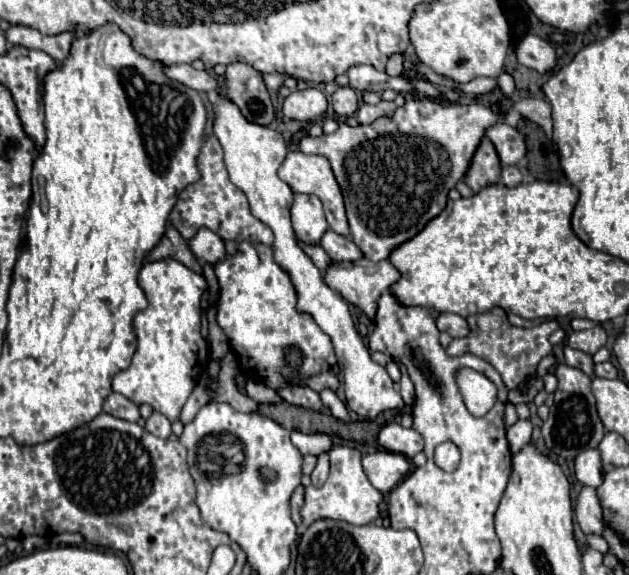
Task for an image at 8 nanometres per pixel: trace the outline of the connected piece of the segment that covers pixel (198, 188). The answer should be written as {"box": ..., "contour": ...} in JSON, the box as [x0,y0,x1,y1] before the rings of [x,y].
{"box":[170,136,272,246],"contour":[[[214,136],[206,138],[198,154],[198,168],[200,168],[200,180],[180,192],[178,202],[170,212],[170,222],[178,228],[182,238],[190,240],[192,236],[196,236],[200,228],[210,228],[222,240],[234,240],[238,244],[248,240],[252,244],[272,246],[272,230],[266,224],[260,224],[256,216],[252,216],[244,192],[240,192],[240,188],[236,188],[228,180],[228,172],[222,162],[222,148]]]}

